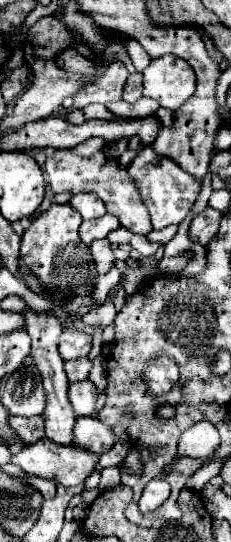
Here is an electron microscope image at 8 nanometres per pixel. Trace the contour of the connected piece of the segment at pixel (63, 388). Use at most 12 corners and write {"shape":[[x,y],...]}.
{"shape":[[26,312],[44,378],[46,438],[70,446],[76,414],[58,352],[56,316]]}

